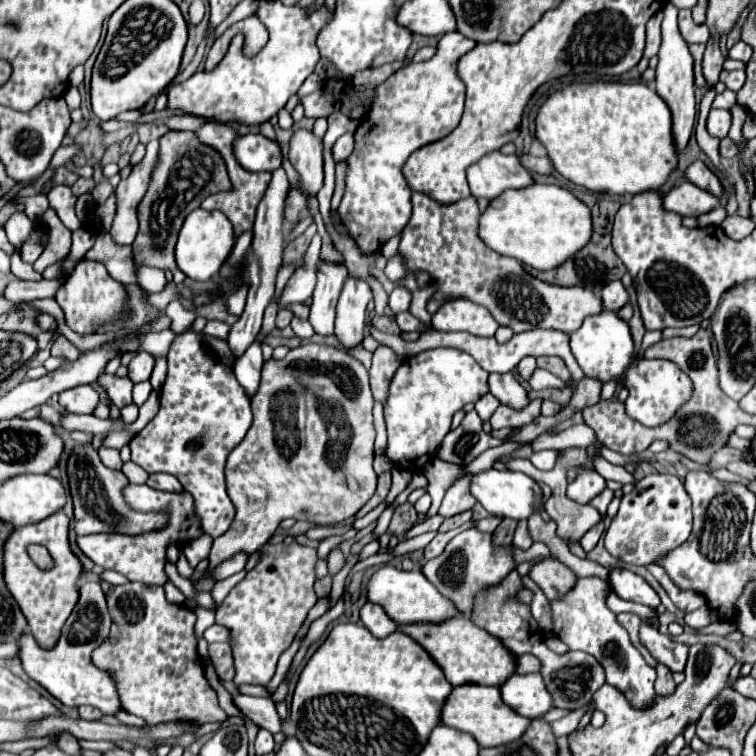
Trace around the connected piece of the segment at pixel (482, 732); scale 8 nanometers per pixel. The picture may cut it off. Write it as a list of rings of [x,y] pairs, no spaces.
[[[462,684],[452,688],[440,712],[440,722],[470,734],[482,748],[508,744],[508,740],[520,738],[524,734],[524,728],[528,728],[530,724],[528,718],[524,720],[524,716],[512,712],[512,708],[508,708],[500,700],[500,690],[496,686],[478,686],[478,684]]]

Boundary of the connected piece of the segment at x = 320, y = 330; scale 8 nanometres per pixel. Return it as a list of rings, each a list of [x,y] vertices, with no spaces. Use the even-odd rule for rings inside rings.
[[[320,262],[318,284],[314,290],[314,302],[310,306],[310,316],[308,316],[308,322],[312,324],[314,332],[320,336],[330,336],[334,332],[336,302],[346,278],[348,278],[346,266]]]

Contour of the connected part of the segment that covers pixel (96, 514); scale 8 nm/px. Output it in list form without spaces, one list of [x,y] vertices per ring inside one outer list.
[[[76,444],[72,454],[68,456],[68,464],[66,464],[66,472],[68,472],[68,484],[70,484],[70,494],[72,494],[72,502],[74,502],[74,532],[78,536],[82,534],[100,534],[100,532],[118,532],[118,534],[144,534],[144,532],[152,532],[154,528],[160,530],[162,526],[168,524],[168,514],[164,512],[136,512],[134,508],[130,508],[124,500],[124,488],[128,486],[128,478],[120,472],[120,470],[112,470],[106,468],[100,458],[98,458],[98,450],[92,444]]]

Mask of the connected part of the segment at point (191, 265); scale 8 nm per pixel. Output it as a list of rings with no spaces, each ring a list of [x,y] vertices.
[[[198,208],[192,214],[188,214],[188,218],[180,230],[178,244],[176,244],[178,268],[192,280],[198,280],[198,282],[210,280],[218,274],[220,266],[228,260],[228,256],[234,248],[234,242],[236,242],[234,228],[220,210],[208,212],[204,208]]]

